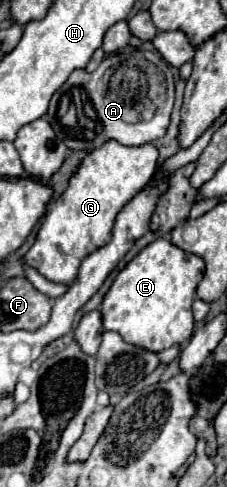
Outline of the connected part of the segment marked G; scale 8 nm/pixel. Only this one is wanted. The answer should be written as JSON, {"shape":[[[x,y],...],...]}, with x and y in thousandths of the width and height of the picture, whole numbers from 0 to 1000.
{"shape":[[[467,290],[449,302],[388,310],[335,355],[300,368],[291,392],[220,421],[141,507],[106,524],[115,540],[211,577],[273,585],[326,581],[361,532],[485,495],[511,441],[634,388],[687,339],[696,306],[670,294],[564,302],[520,290]]]}

